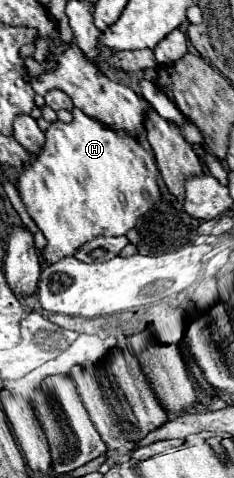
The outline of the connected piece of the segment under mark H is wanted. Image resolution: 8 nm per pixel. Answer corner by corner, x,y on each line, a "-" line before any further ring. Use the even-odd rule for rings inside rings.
80,108
72,110
74,120
70,124
52,122
46,130
46,144
40,156
26,168
18,180
20,198
36,222
36,226
46,236
48,244
44,248
44,260
54,264
60,258
74,256
76,250
90,242
96,236
122,236
132,226
136,226
138,218
146,214
158,200
160,188
156,176
146,170
144,156
138,142
130,144
130,138
122,130
114,130
104,126
96,118
88,118

